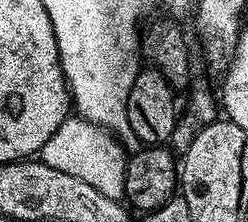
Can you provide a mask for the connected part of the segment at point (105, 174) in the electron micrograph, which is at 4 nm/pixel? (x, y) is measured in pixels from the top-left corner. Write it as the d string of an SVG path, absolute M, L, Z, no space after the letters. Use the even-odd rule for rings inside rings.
M68 116L58 127L57 133L43 146L39 155L41 161L50 168L80 178L110 200L122 200L125 197L125 169L128 160L126 150L114 135L86 119Z

